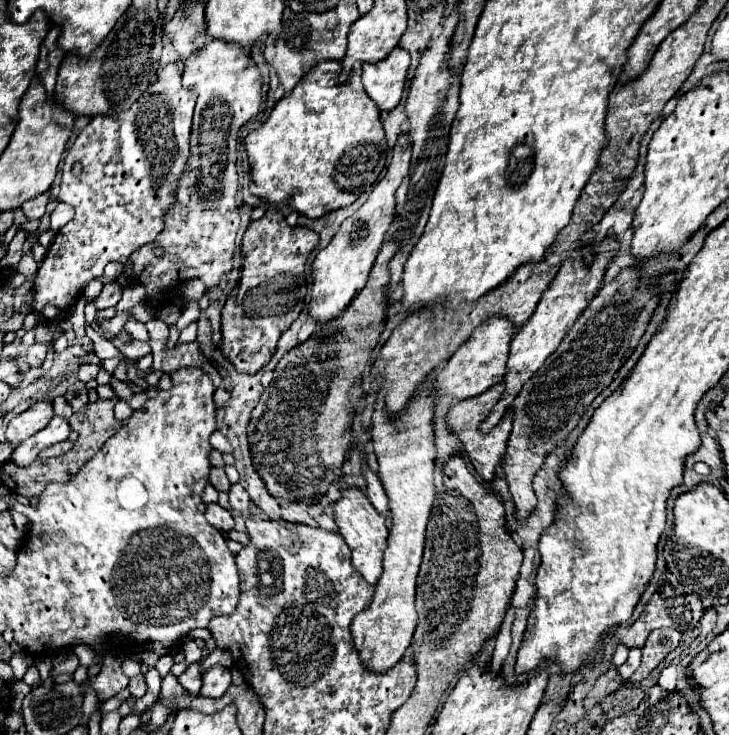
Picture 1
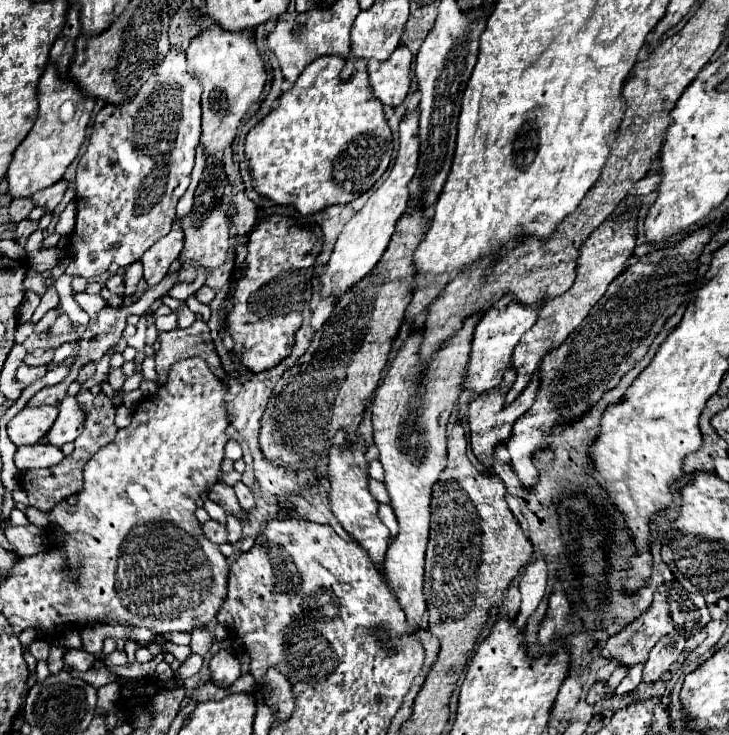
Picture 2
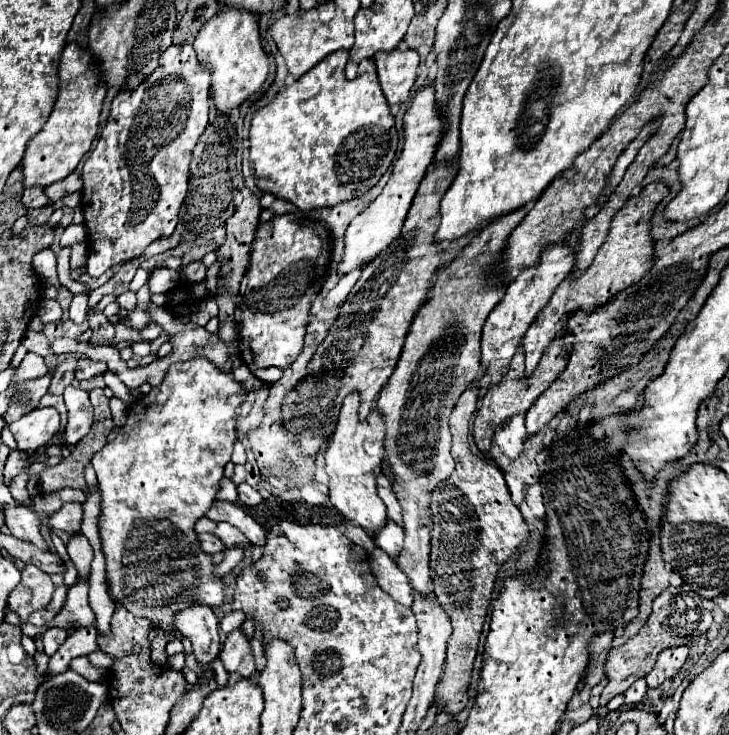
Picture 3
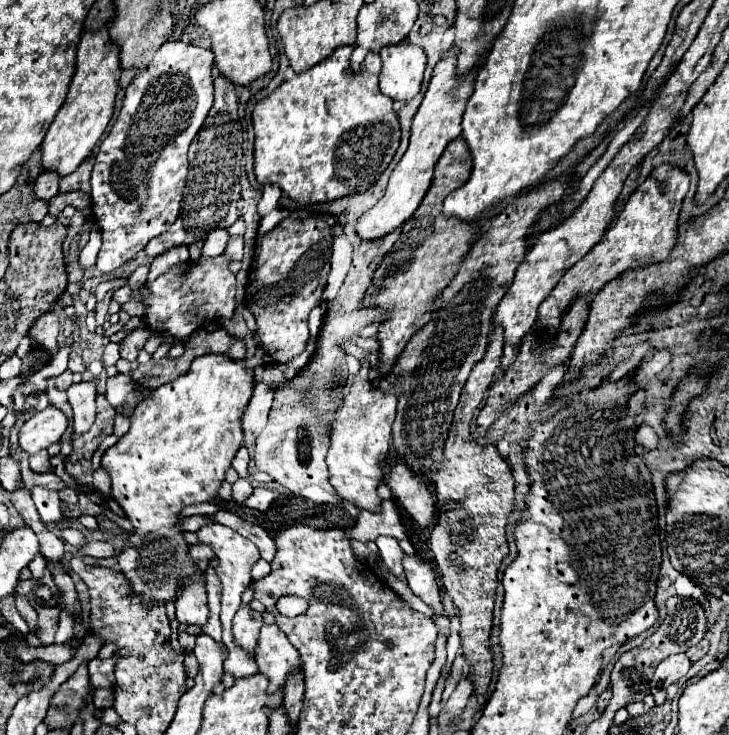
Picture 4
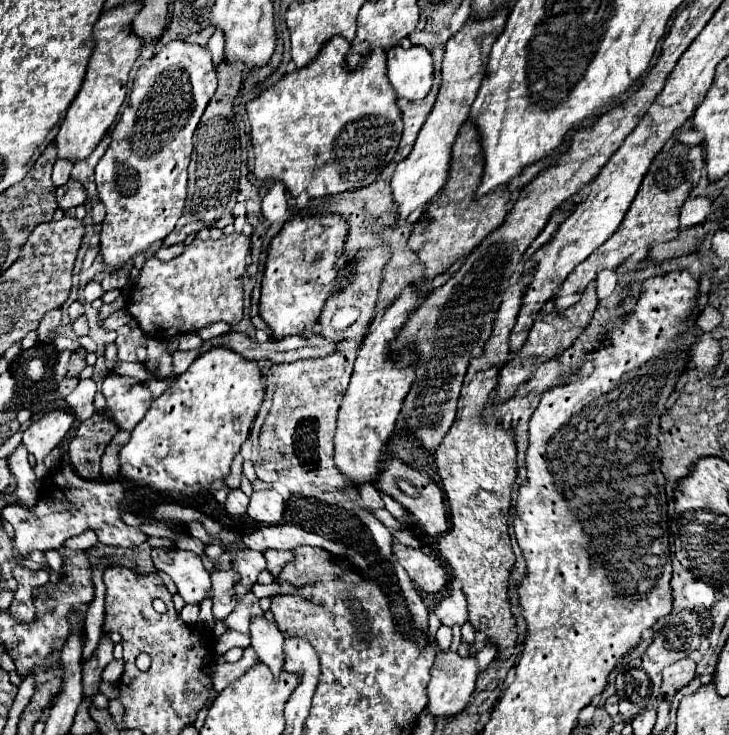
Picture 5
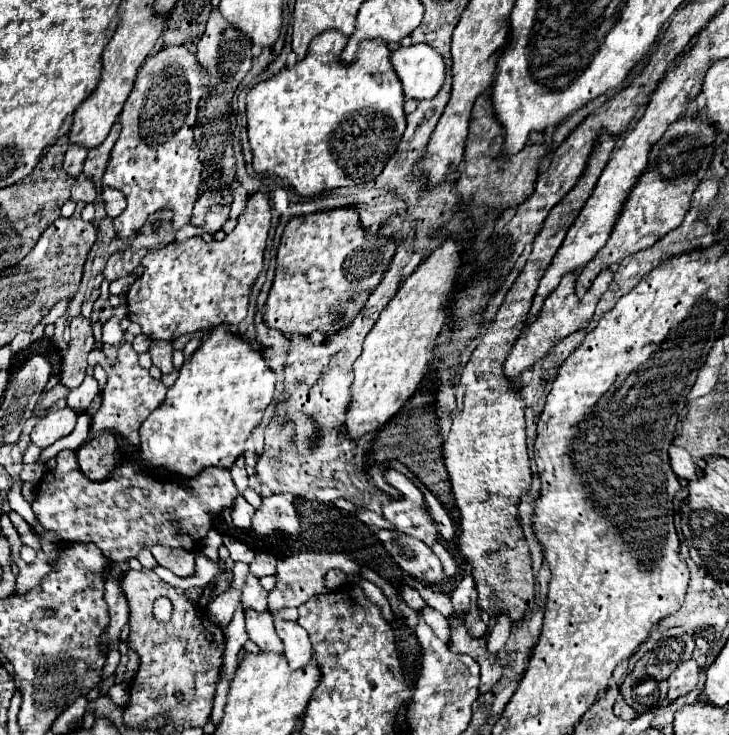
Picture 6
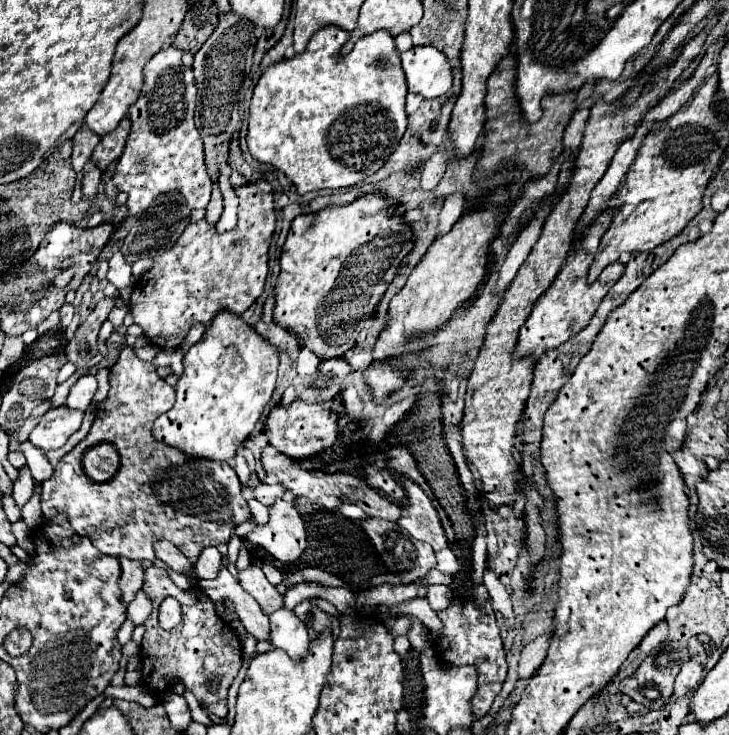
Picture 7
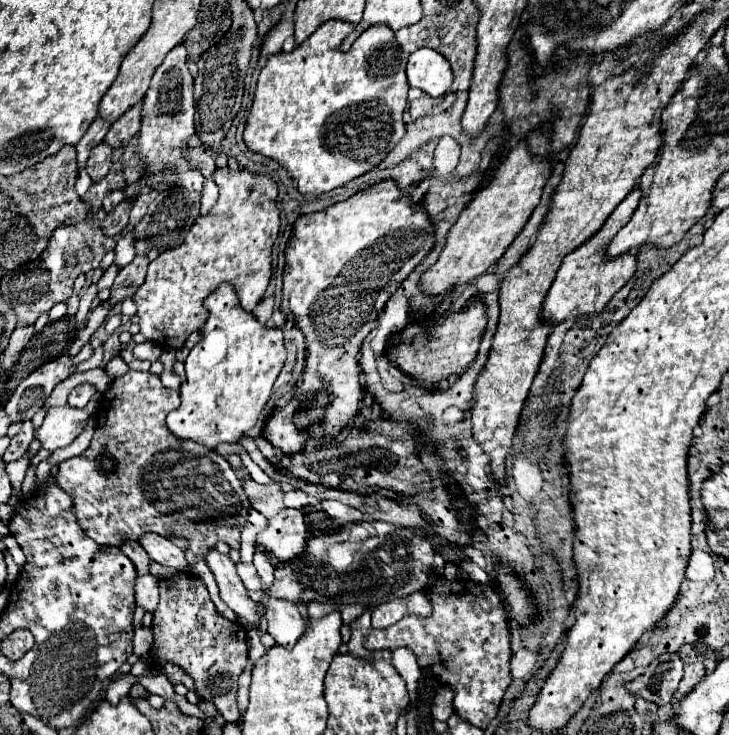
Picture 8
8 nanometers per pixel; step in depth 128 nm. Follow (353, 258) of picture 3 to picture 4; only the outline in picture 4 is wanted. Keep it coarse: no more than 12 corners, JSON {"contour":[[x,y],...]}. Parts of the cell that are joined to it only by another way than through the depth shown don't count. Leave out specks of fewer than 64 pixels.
{"contour":[[450,50],[412,118],[384,196],[356,222],[380,240],[414,214],[434,164],[460,136],[474,74]]}

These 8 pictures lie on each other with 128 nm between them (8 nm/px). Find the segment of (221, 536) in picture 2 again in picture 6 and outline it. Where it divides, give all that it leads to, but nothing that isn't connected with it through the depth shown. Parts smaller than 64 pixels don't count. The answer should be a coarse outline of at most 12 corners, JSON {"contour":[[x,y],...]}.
{"contour":[[170,546],[152,548],[160,566],[180,578],[194,576],[192,552]]}

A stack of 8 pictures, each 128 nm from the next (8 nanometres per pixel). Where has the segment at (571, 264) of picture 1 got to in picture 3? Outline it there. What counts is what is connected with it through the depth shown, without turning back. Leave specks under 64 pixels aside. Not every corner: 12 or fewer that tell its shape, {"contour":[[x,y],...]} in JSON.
{"contour":[[652,182],[610,222],[596,260],[566,278],[522,338],[526,376],[574,310],[596,310],[650,270]]}

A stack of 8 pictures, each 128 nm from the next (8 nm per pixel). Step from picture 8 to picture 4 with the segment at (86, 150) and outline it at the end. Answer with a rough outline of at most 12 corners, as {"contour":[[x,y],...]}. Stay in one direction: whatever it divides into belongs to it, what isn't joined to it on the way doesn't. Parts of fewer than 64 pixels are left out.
{"contour":[[44,172],[34,182],[36,198],[50,200],[58,192],[60,176]]}

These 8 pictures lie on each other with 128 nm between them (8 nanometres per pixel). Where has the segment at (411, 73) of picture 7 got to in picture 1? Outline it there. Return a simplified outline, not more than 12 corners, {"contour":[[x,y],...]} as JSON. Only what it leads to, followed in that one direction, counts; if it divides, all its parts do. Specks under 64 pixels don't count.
{"contour":[[394,48],[362,64],[364,90],[380,110],[400,102],[410,54]]}

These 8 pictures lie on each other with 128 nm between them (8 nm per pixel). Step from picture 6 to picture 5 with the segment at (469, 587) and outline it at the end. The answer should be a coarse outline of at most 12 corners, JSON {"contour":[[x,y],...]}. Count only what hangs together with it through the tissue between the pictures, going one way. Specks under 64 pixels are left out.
{"contour":[[460,588],[444,598],[434,614],[444,626],[468,620]]}

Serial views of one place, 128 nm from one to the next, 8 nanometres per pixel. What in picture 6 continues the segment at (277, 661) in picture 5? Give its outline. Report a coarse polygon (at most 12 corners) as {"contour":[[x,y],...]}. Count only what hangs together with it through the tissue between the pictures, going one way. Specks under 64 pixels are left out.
{"contour":[[246,610],[246,632],[262,652],[282,654],[270,612]]}

